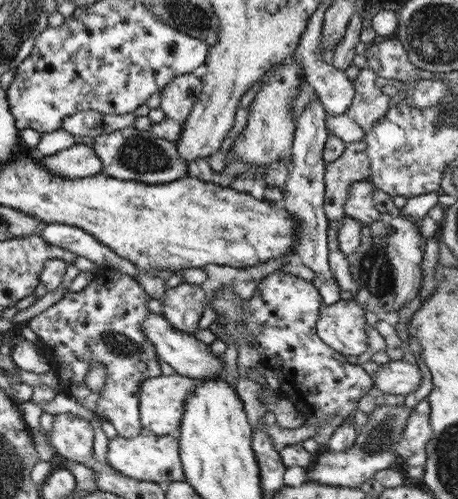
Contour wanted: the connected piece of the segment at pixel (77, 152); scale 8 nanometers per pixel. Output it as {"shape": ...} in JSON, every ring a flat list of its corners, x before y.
{"shape":[[74,144,62,148,56,153,43,156,39,163,52,174,60,178,79,179,98,174,101,161,89,144]]}

